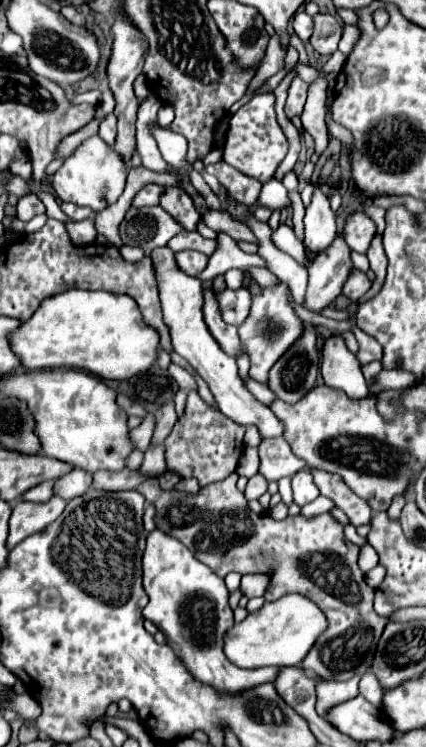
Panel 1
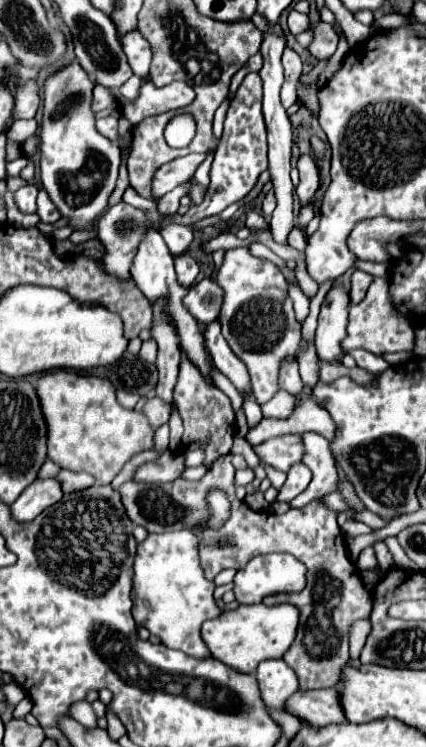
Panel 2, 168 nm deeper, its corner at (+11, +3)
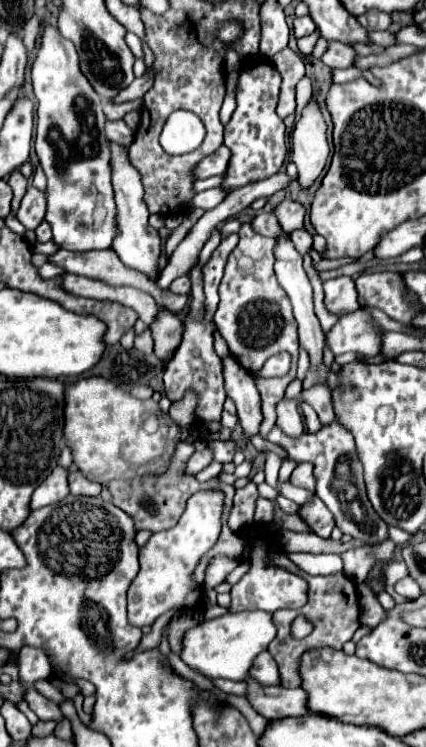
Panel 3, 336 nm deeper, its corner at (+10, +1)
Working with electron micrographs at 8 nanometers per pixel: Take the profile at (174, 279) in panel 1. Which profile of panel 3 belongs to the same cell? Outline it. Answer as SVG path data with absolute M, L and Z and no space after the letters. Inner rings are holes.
M109 141L109 151L111 151L111 183L113 183L113 191L115 191L117 227L119 227L119 235L117 235L117 241L113 243L113 251L119 255L119 259L125 265L157 279L157 271L159 271L157 261L161 257L161 239L159 239L157 229L149 227L149 223L147 223L149 211L147 211L147 205L143 201L141 175L131 165L127 149L123 145Z

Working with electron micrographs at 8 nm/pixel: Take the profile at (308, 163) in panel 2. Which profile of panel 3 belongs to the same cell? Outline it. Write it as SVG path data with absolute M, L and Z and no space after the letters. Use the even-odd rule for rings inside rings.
M311 97L297 117L295 129L291 133L291 159L299 169L297 181L301 183L301 187L313 185L313 181L321 175L327 157L327 123L315 97Z

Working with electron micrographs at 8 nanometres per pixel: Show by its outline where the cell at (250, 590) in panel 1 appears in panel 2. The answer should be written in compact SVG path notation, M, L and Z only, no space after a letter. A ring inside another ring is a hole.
M270 553L270 555L258 555L252 561L248 561L246 567L242 567L234 577L234 595L238 603L260 603L262 597L282 593L282 591L302 591L304 587L304 565L286 553Z

